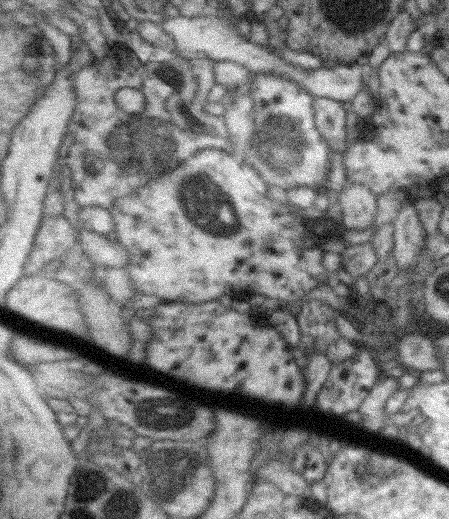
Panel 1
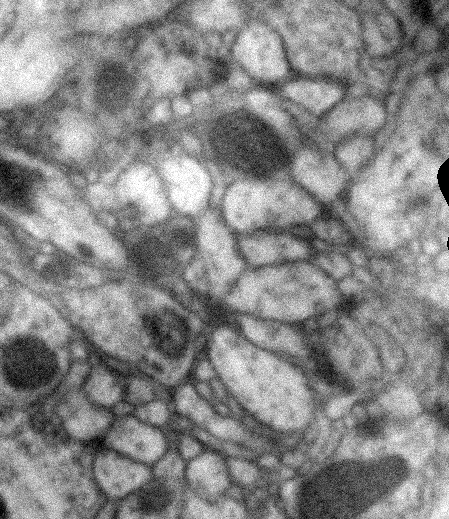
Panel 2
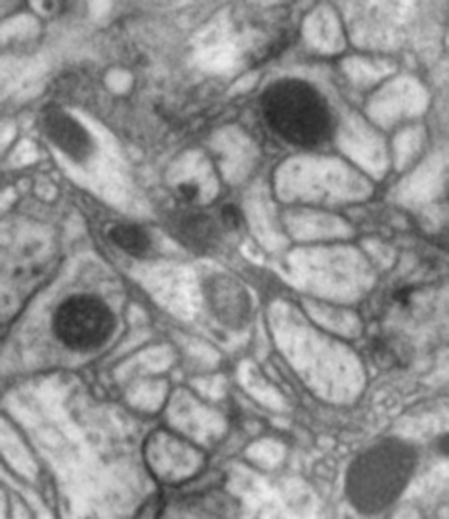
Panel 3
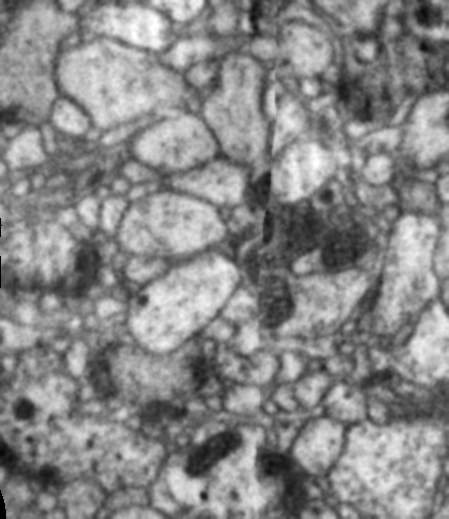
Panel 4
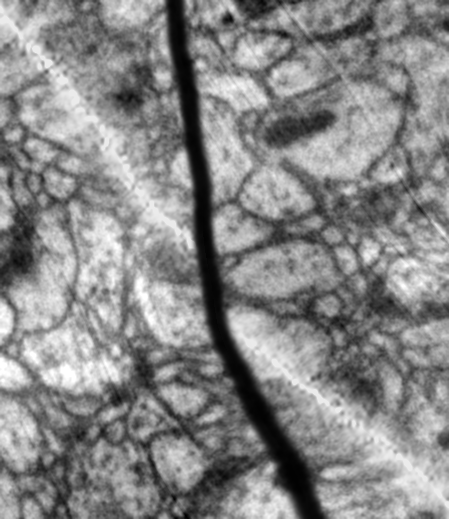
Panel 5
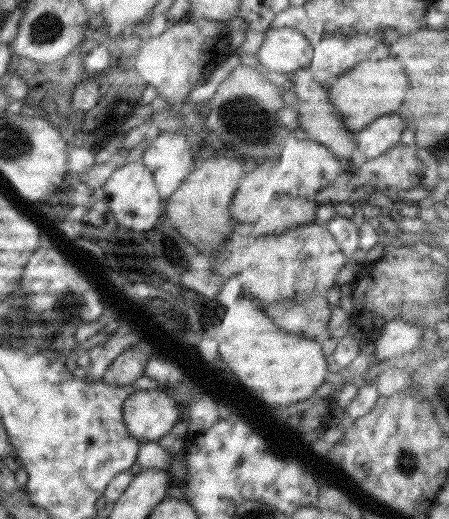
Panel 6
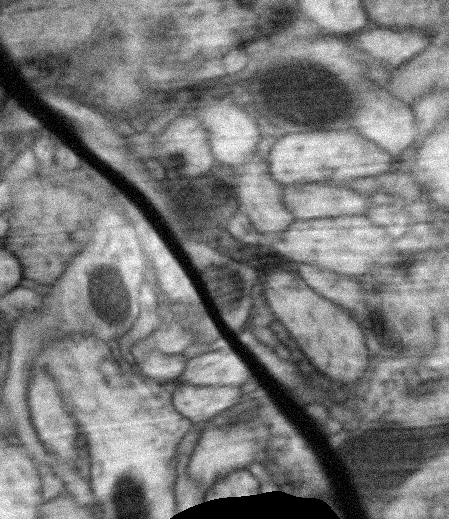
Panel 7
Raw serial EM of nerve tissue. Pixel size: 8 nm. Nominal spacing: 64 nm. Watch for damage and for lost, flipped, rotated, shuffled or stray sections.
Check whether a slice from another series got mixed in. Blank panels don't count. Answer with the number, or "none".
1

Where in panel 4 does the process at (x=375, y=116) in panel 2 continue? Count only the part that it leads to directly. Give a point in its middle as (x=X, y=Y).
(x=114, y=84)

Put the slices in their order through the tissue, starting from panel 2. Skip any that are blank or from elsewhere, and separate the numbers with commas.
2, 7, 3, 6, 4, 5

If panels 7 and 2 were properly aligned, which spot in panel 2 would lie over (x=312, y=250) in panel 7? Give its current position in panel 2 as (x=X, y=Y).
(x=257, y=300)

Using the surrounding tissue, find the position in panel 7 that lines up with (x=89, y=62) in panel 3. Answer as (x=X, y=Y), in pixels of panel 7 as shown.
(x=53, y=43)

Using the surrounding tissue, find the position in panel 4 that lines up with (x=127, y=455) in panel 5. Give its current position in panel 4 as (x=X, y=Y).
(x=370, y=441)

